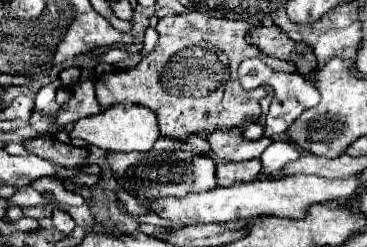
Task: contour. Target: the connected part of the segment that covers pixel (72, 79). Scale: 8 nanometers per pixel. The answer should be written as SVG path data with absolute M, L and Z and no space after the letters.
M70 66L70 68L60 72L60 80L62 80L64 86L74 86L78 82L78 78L80 78L80 68L78 66Z

